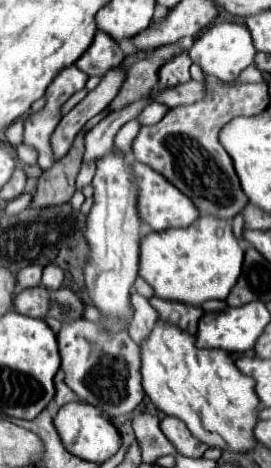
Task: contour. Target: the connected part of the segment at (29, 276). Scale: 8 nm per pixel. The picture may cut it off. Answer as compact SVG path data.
M32 264L32 266L22 268L22 270L16 274L18 288L22 290L22 288L38 286L38 284L40 284L40 278L42 278L42 268L44 268L44 266L38 266L38 264Z

